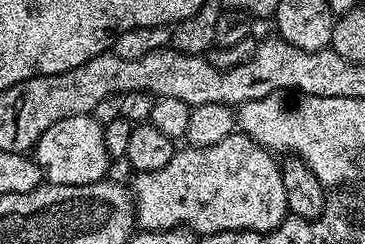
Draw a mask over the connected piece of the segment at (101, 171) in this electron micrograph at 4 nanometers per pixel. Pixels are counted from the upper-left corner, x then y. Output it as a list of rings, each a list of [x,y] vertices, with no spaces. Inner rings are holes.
[[[73,115],[69,119],[61,119],[41,135],[41,139],[35,144],[33,160],[39,164],[43,176],[52,185],[88,185],[94,181],[102,181],[108,176],[107,163],[109,156],[103,138],[103,125],[99,124],[91,115]]]

